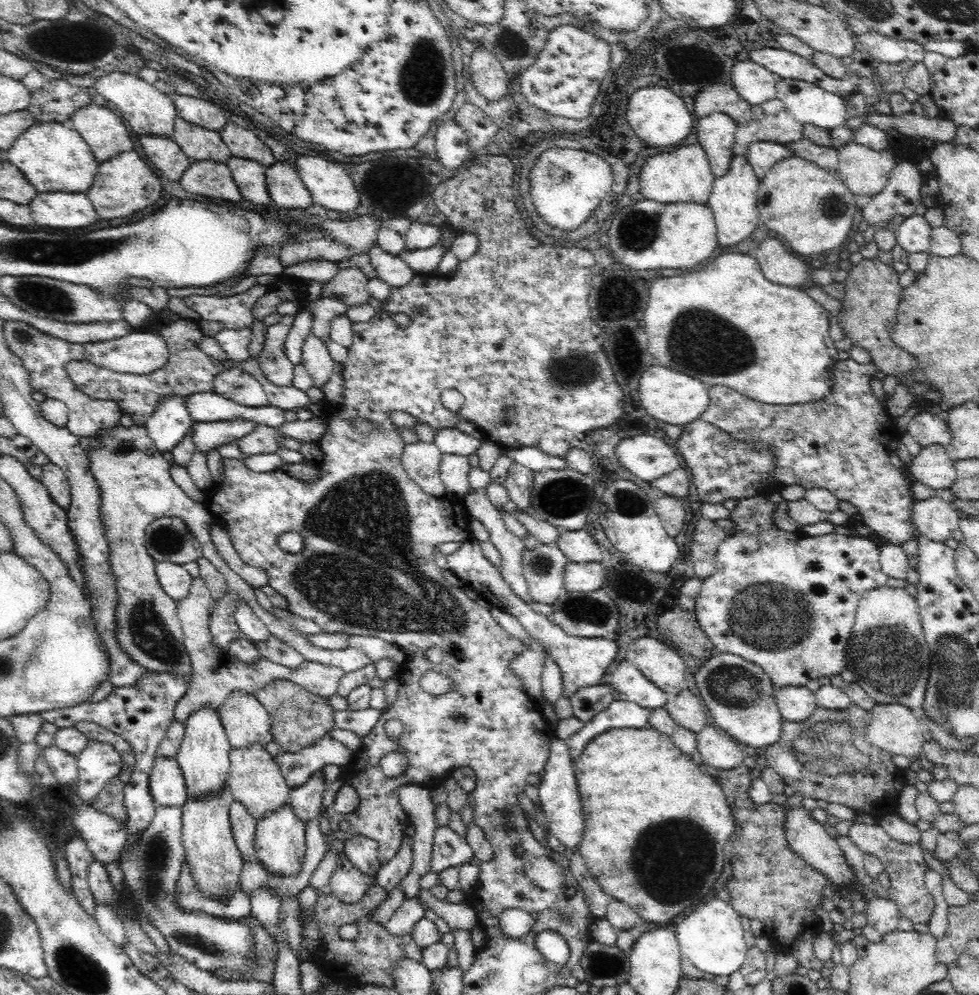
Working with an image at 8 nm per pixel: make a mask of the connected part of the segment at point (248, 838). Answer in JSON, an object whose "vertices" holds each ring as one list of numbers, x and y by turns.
{"vertices":[[237,801,229,804,230,827,242,862,257,860,255,853,255,830,257,821]]}

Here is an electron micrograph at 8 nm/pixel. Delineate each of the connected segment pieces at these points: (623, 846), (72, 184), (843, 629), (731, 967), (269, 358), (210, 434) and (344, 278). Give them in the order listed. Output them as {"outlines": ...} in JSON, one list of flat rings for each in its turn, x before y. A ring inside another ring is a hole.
{"outlines":[[[650,726,607,729,586,744,582,755,573,759,573,767,586,822,577,849,606,894,629,904,641,922,662,924,710,892,722,872,734,818,721,786,702,774,666,734],[690,886,700,886,704,894,694,894]],[[57,122,34,123,28,130,25,130,11,144,3,159,8,158,16,168,20,168,20,172,28,178,28,182,32,182,32,186,36,186,38,192,56,192,56,190,64,190,64,192,85,193,96,176,99,162,95,159,95,155,91,151,91,147,80,136,76,129,69,124]],[[761,493,751,498,738,498,734,508,730,510,728,519,733,523,731,530,727,530,727,536,718,545,715,567,716,570,712,576,703,579,702,590,695,598,695,615,699,625,708,635,708,638,715,646,715,652,720,654,736,655,757,664,764,670,765,674,771,679,774,688,780,689,784,686,806,686,808,680,815,680,820,677,830,677,842,673,846,667,846,655,849,638,855,623,855,614,860,598,867,590,886,586,889,576,882,570,879,561,879,547,868,537,858,535,840,535,832,532,820,536,811,536,803,532,786,532,779,529,774,524,773,515,778,509,778,504,765,498]],[[714,898,704,906,696,908,684,920,676,918,676,936,686,957,698,970,713,976,730,976,746,961,748,946,744,943,744,929,740,921,740,913,734,910,730,902]],[[286,315,269,326,264,336,261,354,257,357,259,368,266,380,276,386,292,386,295,364,286,357,286,342,294,317]],[[232,418,216,422,197,422,193,426,195,448,206,455,210,448,218,449,246,436,258,426,257,422,245,418]],[[340,269,332,282,322,285,320,296,340,299,346,308,368,305,371,298,367,289,368,282,369,280,360,270]]]}

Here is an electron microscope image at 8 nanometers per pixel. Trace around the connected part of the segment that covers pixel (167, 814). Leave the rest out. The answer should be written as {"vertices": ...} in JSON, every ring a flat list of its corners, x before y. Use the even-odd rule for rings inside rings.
{"vertices":[[160,806,155,808,153,820,148,826,136,832,133,840,124,844,116,863,120,864,126,890,117,892,112,888,112,900,96,904,96,923,112,943,122,947,128,939,125,935,126,922,132,921,141,926,139,920,146,919,148,925,154,925,162,933,168,949,174,955,202,971,212,973,224,969,228,973,236,973,238,978,243,977,259,963,251,926,241,920,216,917,200,910,182,910,176,900,176,883,185,863,182,821,182,808],[124,891,129,893,129,898,123,898]]}

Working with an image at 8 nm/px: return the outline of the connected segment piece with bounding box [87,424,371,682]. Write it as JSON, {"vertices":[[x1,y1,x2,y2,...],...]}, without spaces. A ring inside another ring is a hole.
{"vertices":[[133,424,130,428,124,428,118,425,108,429,107,432,103,433,101,449,92,449,87,453,87,458,90,459,92,475,94,475,100,487,102,497,101,521,105,526,105,534,111,547,111,567,116,577,116,590,119,594,119,604,115,614,117,618,117,639,123,651,134,662,137,662,148,671,174,676,175,678,187,678,189,682,192,680,192,674,194,674,189,652,183,643,184,633,177,615,177,604,162,590,155,573,154,559,148,555,146,545,144,545,144,530,146,530,149,522,162,519,163,517,178,517,187,524,192,536,202,545,203,555,225,576,228,588,240,594,243,600,247,602,247,605,256,613,260,621,266,625,270,635,274,635,279,641,298,651,304,657,304,660,320,663,331,668,340,668,345,674,360,670,360,668,368,666,368,663,371,662,362,652,349,647,346,647,344,650,329,651,312,645,310,641,306,641,304,633,300,632,300,630,292,627,290,623,282,621,276,615,268,613,258,605,256,595,254,595,254,588,245,580,242,580,238,574,234,573,228,564,220,558,214,543,212,543,212,539,210,539,210,524,217,522,215,515,210,513,210,509,206,507,205,503,199,503,190,499,172,481,169,472,171,468,169,461,160,455,160,451,154,445,154,441,152,441,144,426]]}

